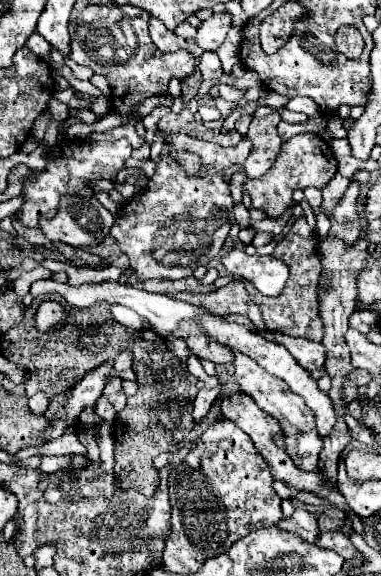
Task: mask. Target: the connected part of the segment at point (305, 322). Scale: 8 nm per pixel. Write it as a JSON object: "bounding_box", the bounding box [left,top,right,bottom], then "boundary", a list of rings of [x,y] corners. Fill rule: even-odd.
{"bounding_box":[246,216,324,342],"boundary":[[[300,216],[290,226],[288,234],[276,244],[272,256],[280,258],[282,262],[288,264],[290,278],[288,278],[282,294],[276,298],[268,298],[268,296],[260,294],[254,286],[246,284],[246,290],[252,298],[252,302],[258,304],[258,308],[262,310],[262,318],[270,330],[278,330],[278,332],[288,334],[288,336],[300,336],[300,338],[312,340],[312,342],[322,342],[324,322],[320,318],[318,298],[316,298],[316,284],[318,284],[320,272],[322,272],[322,264],[318,258],[318,234],[316,234],[316,230],[312,230],[308,226],[304,216]]]}

